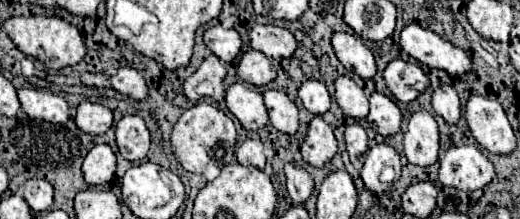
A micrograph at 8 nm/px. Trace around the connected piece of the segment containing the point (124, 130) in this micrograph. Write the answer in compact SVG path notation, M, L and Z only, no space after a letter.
M124 115L116 127L118 151L124 159L138 163L148 155L150 149L150 131L142 117Z

